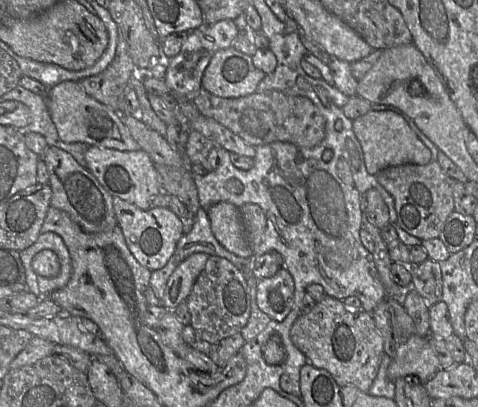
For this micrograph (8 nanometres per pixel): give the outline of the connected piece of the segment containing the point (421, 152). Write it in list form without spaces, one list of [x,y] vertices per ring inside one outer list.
[[[369,111],[353,120],[352,130],[360,143],[366,170],[371,175],[377,175],[390,166],[426,165],[431,161],[430,150],[418,139],[405,120],[394,112]]]

